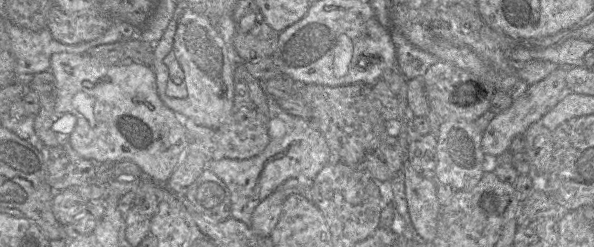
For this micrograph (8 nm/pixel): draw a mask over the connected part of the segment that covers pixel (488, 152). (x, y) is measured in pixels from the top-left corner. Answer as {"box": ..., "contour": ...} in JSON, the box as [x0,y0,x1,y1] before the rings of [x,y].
{"box":[481,67,571,157],"contour":[[[558,67],[545,77],[545,79],[529,85],[518,98],[513,100],[513,103],[508,109],[494,116],[481,136],[481,150],[485,156],[497,157],[499,154],[508,150],[512,139],[516,135],[524,134],[531,124],[538,122],[569,93],[566,85],[568,68],[571,67]]]}

